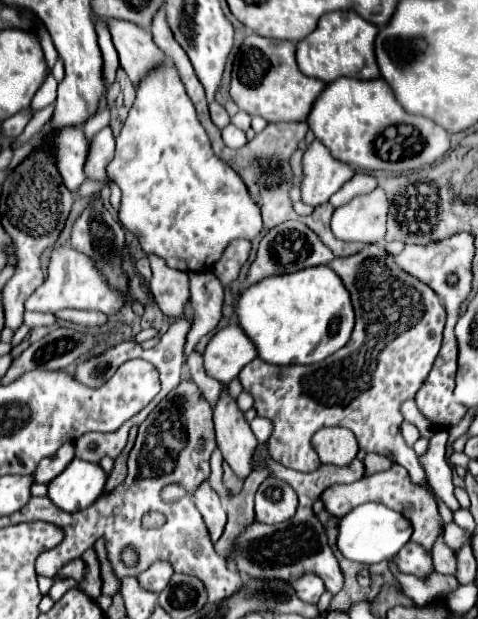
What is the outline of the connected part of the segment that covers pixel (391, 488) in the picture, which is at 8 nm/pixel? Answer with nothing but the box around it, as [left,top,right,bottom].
[322,463,444,549]

